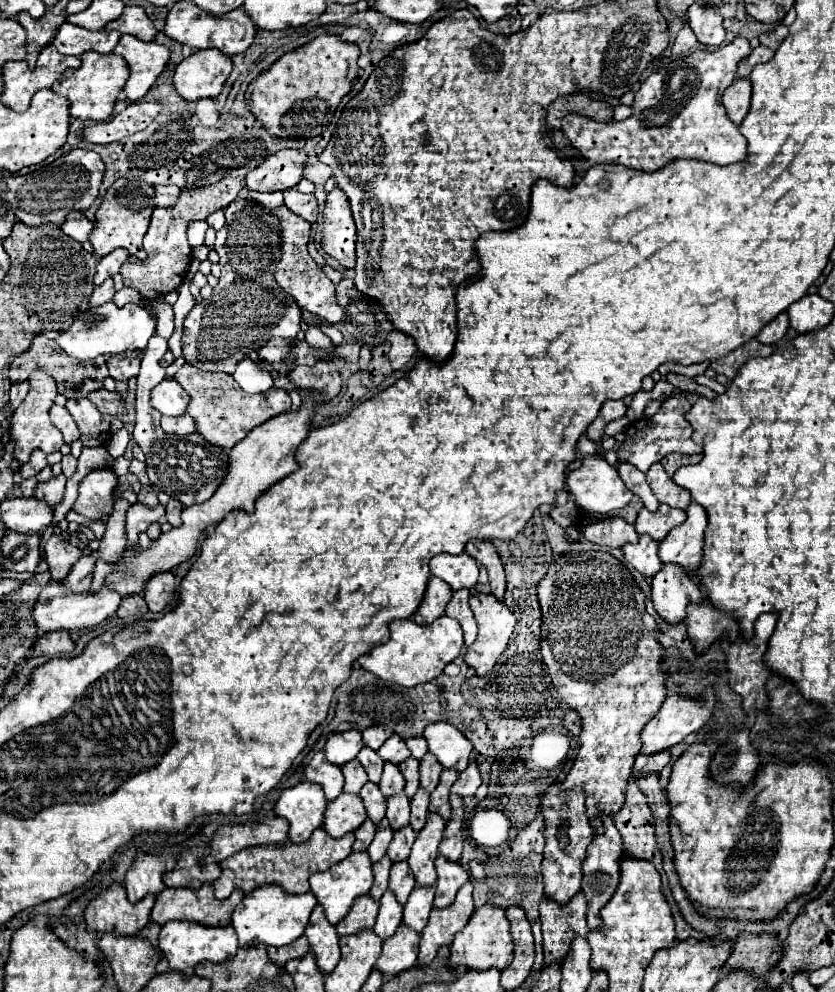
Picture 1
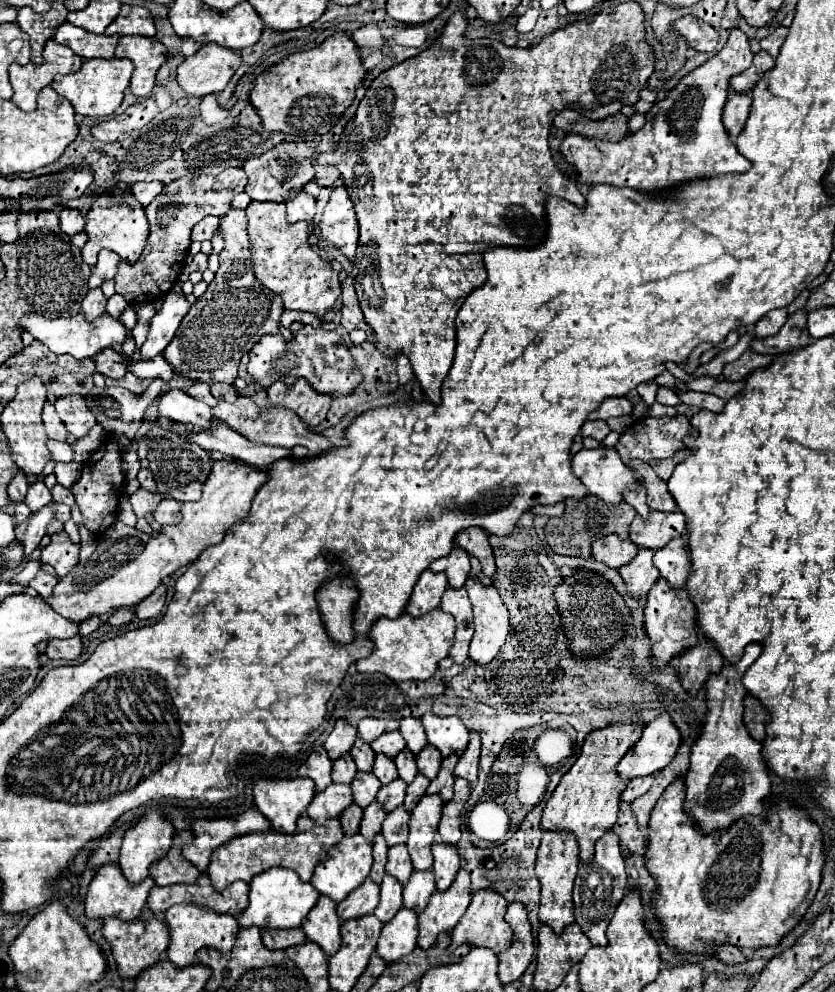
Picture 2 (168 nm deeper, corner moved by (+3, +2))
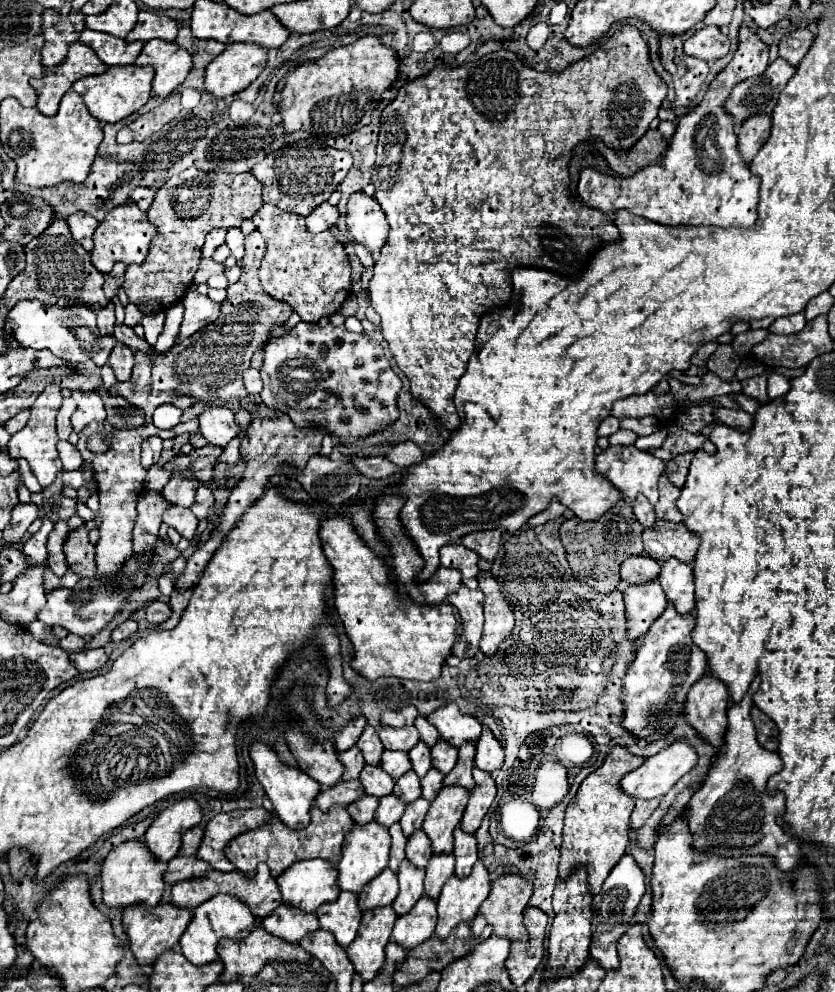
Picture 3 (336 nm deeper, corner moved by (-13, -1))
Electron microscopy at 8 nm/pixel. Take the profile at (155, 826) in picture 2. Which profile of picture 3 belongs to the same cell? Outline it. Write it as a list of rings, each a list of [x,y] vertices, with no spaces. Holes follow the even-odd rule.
[[[192,798],[174,802],[170,808],[166,808],[154,818],[154,822],[144,834],[144,844],[156,860],[168,862],[176,856],[182,842],[182,834],[188,828],[196,826],[200,818],[200,806]]]

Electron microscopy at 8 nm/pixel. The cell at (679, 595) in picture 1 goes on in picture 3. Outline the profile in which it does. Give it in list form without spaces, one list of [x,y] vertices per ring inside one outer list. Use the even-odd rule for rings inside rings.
[[[672,604],[666,606],[664,614],[652,624],[646,632],[644,640],[638,646],[636,660],[628,666],[624,676],[624,722],[626,730],[636,736],[656,740],[664,736],[676,722],[678,712],[684,710],[686,694],[690,686],[704,676],[706,672],[706,654],[692,642],[696,618],[688,614],[680,614]]]

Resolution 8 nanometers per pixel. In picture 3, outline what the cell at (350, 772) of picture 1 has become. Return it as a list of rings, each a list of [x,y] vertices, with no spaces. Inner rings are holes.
[[[352,746],[348,752],[338,754],[338,758],[344,764],[344,776],[342,776],[342,780],[356,780],[360,776],[362,768],[366,766],[366,762],[362,758],[362,752],[356,746]]]

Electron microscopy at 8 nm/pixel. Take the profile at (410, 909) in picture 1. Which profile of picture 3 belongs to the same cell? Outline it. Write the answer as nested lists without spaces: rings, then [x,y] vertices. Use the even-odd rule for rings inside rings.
[[[432,856],[426,868],[424,894],[436,900],[442,892],[442,886],[454,876],[454,856]]]

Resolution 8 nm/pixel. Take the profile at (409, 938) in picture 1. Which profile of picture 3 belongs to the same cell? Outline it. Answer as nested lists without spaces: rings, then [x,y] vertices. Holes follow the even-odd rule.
[[[422,896],[408,914],[396,920],[392,940],[402,948],[412,950],[422,942],[426,942],[434,934],[434,928],[436,928],[436,902]]]

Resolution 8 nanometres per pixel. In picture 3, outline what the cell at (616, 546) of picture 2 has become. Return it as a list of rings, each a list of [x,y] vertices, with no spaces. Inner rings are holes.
[[[628,556],[620,566],[620,576],[628,584],[642,584],[660,574],[660,564],[650,556]]]

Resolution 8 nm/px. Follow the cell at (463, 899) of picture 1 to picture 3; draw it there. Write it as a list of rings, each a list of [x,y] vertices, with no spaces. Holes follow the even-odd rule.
[[[476,862],[472,874],[464,880],[452,876],[448,884],[444,884],[442,894],[438,898],[438,926],[436,936],[444,940],[460,922],[470,924],[480,908],[480,904],[490,894],[488,872],[482,862]]]

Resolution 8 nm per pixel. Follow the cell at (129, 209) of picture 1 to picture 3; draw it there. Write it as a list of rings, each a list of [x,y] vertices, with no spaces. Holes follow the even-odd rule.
[[[134,202],[116,206],[106,214],[106,218],[100,222],[100,226],[96,228],[96,232],[92,236],[92,240],[94,240],[94,250],[90,252],[92,264],[104,274],[108,274],[112,270],[114,262],[142,264],[148,256],[148,248],[150,248],[152,240],[156,238],[156,232],[158,230],[152,228],[146,214]]]

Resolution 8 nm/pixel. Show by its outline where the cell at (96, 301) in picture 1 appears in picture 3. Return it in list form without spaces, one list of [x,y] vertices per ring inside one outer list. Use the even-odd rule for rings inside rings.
[[[108,302],[102,310],[96,312],[96,316],[98,316],[98,330],[100,330],[100,334],[112,334],[114,324],[116,324],[116,320],[114,320],[114,304]]]

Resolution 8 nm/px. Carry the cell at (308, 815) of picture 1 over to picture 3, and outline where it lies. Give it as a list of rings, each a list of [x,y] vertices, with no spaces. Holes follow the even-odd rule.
[[[254,742],[250,748],[250,758],[256,766],[256,778],[264,786],[266,796],[272,802],[272,812],[288,826],[294,830],[304,830],[310,824],[310,808],[314,806],[318,794],[320,794],[320,784],[312,780],[306,772],[286,766],[284,762],[278,760],[278,756],[264,744],[264,742]]]

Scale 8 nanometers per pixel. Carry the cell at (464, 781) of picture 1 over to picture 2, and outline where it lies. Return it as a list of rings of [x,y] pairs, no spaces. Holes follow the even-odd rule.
[[[470,731],[470,741],[464,753],[458,759],[458,765],[454,769],[456,777],[464,777],[468,783],[476,783],[478,779],[478,759],[480,759],[480,735],[476,731]]]

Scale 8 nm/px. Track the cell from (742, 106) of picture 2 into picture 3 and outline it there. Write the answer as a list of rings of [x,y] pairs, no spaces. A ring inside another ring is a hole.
[[[754,114],[748,120],[744,120],[742,126],[736,128],[738,134],[738,150],[746,162],[756,156],[756,152],[762,148],[764,140],[768,140],[770,132],[770,116],[768,114]]]

